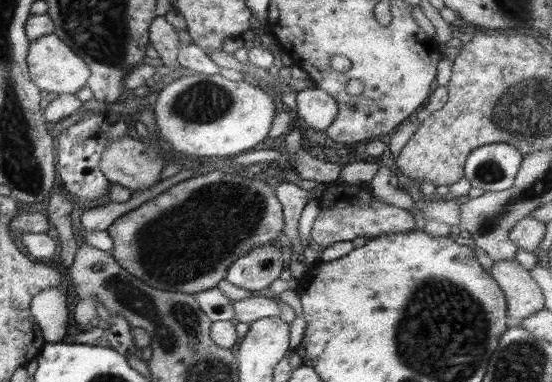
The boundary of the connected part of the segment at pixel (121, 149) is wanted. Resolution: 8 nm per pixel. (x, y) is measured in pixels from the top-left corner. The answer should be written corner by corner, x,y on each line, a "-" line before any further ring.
118,136
116,140
110,140
106,148
102,150
102,156
98,160
98,170
106,177
106,180
120,184
122,188
128,188
131,192
144,192
152,188
154,184
161,182
160,170
164,162
154,148
148,148
141,141
132,139
128,136

